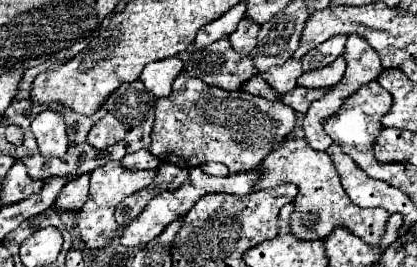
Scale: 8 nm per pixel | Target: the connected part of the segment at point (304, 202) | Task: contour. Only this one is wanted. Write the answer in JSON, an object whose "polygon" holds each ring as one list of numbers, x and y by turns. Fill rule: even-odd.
{"polygon":[[285,139,281,145,277,145,277,149,273,153,269,153,261,161,259,171,261,171,261,175,259,175,261,183,257,181,253,191,273,188,285,181,295,183,299,187,299,195,295,197,295,213,291,215,291,221,297,221,297,219,301,219,301,215,307,215,307,213,319,215,319,223,313,229,307,229,303,225,301,225,301,229,297,229,297,233,301,233,301,241,325,239,335,227,345,227,353,235,361,237,365,243,369,243,373,247,377,247,381,243,389,213,385,209,357,207,343,191,339,173,337,173,333,161,329,159,329,155,325,151,313,151,305,139]]}

